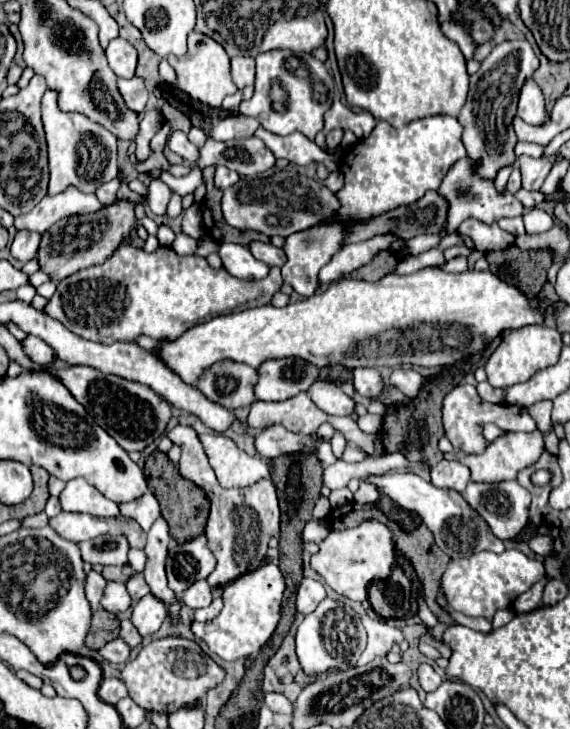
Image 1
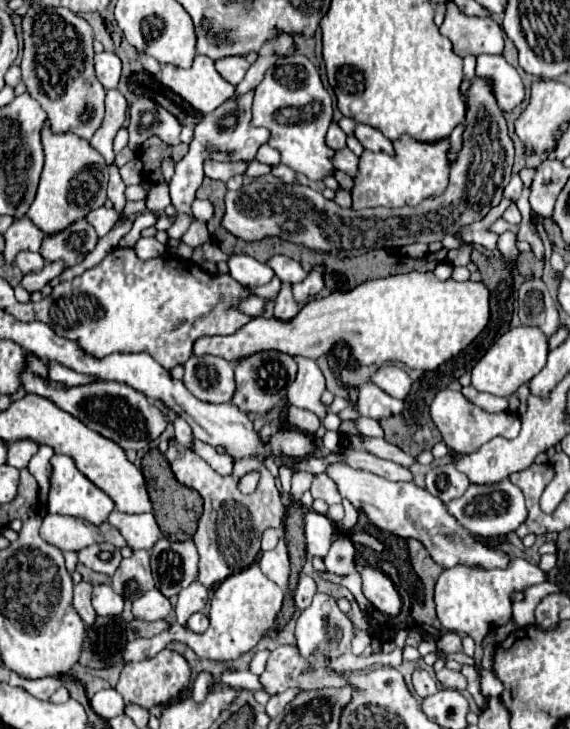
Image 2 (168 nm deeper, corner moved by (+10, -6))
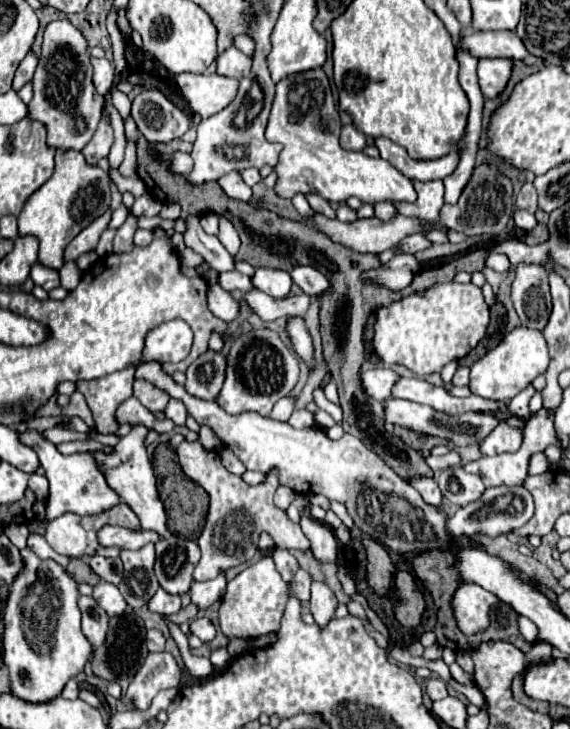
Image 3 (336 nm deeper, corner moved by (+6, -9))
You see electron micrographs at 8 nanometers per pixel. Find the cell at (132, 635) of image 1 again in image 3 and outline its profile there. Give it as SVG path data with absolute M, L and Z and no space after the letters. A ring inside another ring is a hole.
M190 603L188 607L182 607L176 615L172 615L170 621L174 621L174 623L180 625L180 623L184 623L184 621L188 621L188 619L194 619L194 617L198 615L198 611L200 611L200 609L198 609L194 603Z

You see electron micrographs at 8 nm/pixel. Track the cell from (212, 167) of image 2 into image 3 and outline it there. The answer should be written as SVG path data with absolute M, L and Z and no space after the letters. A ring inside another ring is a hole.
M232 171L230 175L224 175L222 179L218 179L218 183L226 191L226 195L230 195L232 199L240 199L240 201L250 201L252 199L252 189L242 181L238 171Z

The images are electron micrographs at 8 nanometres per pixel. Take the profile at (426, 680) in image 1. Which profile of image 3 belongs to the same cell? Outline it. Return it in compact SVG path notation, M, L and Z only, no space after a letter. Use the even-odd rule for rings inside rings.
M428 679L428 687L426 687L428 695L432 701L436 699L444 699L448 697L448 689L446 689L446 683L442 679Z

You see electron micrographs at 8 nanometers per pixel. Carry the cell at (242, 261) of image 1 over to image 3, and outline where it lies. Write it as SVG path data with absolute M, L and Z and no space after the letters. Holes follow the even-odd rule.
M260 267L256 269L256 275L252 277L252 283L256 289L276 297L276 299L284 299L290 295L290 289L294 285L292 277L288 271L274 271L274 269L266 269L266 267Z

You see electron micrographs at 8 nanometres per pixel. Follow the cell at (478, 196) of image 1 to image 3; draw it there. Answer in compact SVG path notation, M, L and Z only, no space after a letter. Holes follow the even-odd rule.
M516 211L514 213L514 223L516 223L516 227L520 227L520 229L524 229L524 231L530 231L530 229L534 229L536 227L536 217L532 215L532 213L528 213L528 211Z

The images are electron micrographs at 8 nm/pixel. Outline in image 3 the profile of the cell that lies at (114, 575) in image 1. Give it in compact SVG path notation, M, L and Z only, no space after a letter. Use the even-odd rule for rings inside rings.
M70 559L66 571L74 577L76 583L88 583L94 587L100 581L98 575L94 575L94 571L90 569L90 565L84 559Z

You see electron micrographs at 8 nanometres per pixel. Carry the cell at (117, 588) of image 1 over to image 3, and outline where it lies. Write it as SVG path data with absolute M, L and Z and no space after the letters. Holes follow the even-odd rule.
M100 581L100 583L94 587L92 597L96 599L96 603L98 603L110 617L122 615L122 611L126 609L126 601L124 601L122 593L120 593L118 587L112 585L112 583Z

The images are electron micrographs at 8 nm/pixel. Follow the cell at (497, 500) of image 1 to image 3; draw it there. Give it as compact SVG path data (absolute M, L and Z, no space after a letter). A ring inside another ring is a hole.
M492 487L486 489L486 495L478 503L472 503L470 507L462 507L454 517L446 519L446 529L450 535L472 535L472 533L486 533L486 535L500 535L510 533L516 527L522 527L528 523L534 515L534 501L526 487Z

